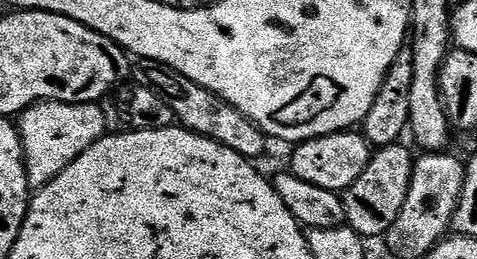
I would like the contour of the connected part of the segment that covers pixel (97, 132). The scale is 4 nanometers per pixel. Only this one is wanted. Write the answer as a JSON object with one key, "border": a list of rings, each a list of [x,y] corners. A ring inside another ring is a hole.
{"border":[[[35,103],[18,116],[18,130],[24,150],[24,168],[28,186],[39,189],[46,186],[70,161],[74,161],[90,145],[104,138],[106,128],[100,103]]]}

